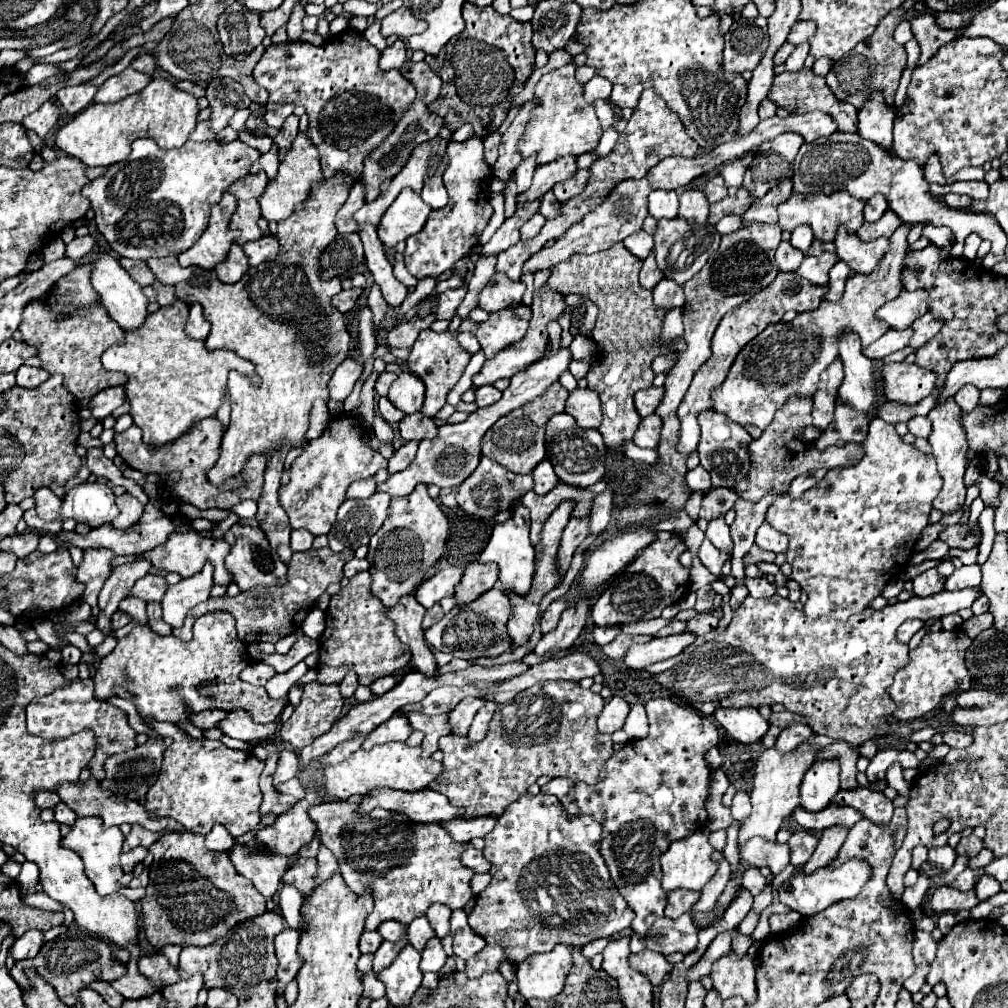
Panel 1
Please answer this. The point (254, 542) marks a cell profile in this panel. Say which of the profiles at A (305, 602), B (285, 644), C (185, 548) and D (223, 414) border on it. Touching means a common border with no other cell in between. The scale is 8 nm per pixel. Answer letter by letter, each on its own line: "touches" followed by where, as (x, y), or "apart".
A: touches (272, 585)
B: apart
C: touches (224, 559)
D: apart

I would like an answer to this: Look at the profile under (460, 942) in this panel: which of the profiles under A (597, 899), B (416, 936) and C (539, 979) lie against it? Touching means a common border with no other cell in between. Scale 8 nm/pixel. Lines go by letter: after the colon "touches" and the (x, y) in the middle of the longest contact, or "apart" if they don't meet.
A: touches (475, 932)
B: apart
C: apart

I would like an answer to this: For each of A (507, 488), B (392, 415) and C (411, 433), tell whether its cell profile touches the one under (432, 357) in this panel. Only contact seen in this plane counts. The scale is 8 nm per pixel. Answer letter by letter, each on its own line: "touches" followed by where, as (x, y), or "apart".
A: apart
B: apart
C: touches (426, 414)

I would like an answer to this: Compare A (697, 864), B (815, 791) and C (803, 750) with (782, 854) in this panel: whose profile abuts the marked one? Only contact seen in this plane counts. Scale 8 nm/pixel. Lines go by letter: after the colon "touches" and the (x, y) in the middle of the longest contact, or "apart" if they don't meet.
A: apart
B: apart
C: touches (757, 837)

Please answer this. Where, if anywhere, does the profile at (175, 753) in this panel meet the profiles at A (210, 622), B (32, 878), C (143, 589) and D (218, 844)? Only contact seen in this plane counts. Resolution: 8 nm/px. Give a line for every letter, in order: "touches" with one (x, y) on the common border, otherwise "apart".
A: touches (160, 721)
B: apart
C: apart
D: touches (224, 828)

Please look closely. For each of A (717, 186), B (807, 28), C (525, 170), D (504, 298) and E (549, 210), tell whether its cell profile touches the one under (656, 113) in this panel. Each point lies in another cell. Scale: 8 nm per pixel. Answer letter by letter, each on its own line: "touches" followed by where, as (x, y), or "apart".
A: apart
B: apart
C: apart
D: touches (507, 275)
E: touches (557, 216)

